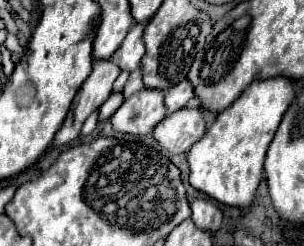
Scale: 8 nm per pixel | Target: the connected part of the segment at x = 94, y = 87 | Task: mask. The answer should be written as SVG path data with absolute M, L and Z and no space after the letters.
M95 59L93 61L93 73L81 85L61 129L57 131L57 135L53 139L55 147L73 141L79 135L83 121L95 109L99 109L105 103L105 99L111 95L113 81L117 79L119 71L121 69L109 59Z

